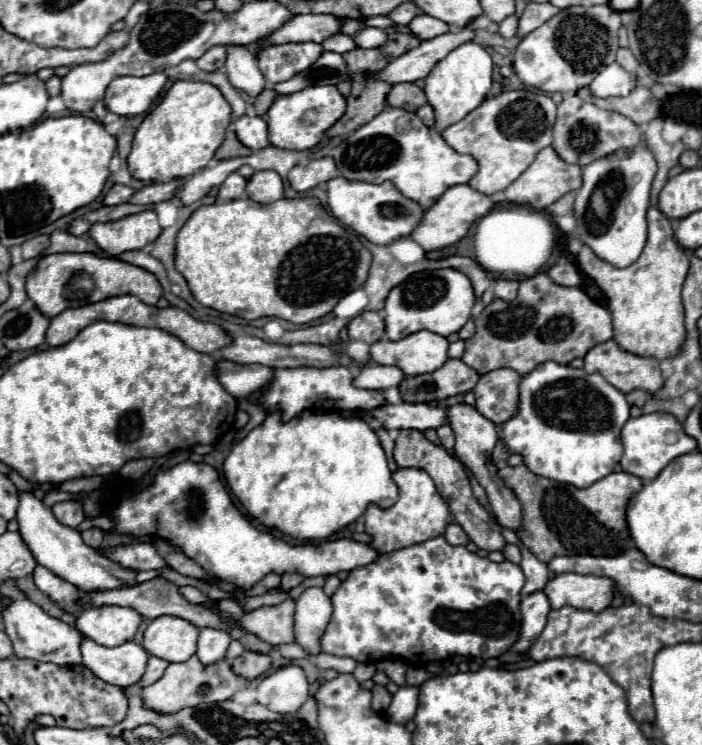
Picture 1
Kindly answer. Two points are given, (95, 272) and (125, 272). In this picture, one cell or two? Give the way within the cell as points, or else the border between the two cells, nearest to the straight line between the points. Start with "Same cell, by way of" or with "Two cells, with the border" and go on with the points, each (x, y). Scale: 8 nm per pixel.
Same cell, by way of (110, 271)

